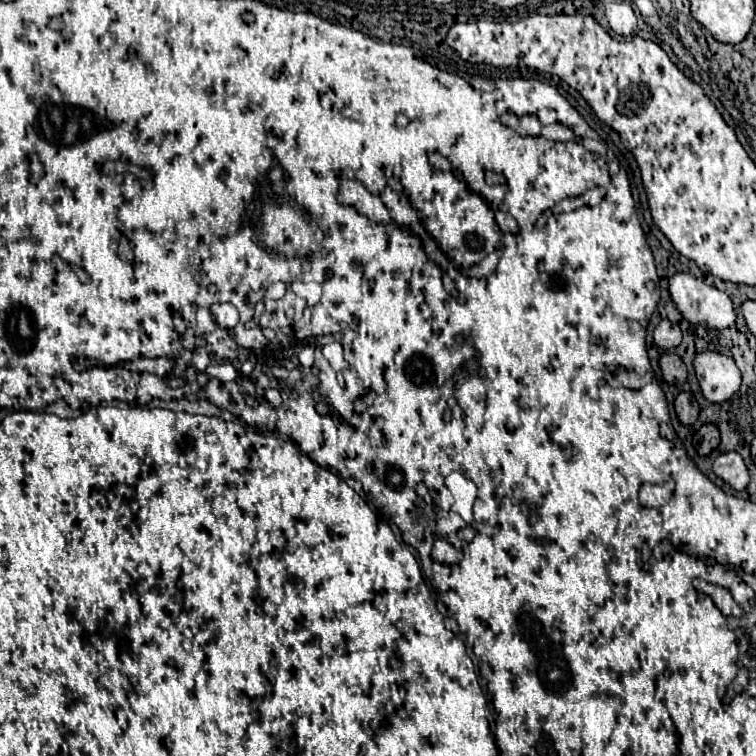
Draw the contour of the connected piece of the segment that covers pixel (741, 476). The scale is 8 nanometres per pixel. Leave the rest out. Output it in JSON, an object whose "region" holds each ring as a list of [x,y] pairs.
{"region":[[[737,452],[719,454],[713,462],[713,472],[731,488],[745,490],[749,484],[749,472],[743,458]]]}

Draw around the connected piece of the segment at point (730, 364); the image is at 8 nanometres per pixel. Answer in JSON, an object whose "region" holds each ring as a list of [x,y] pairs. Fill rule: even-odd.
{"region":[[[703,352],[695,358],[695,374],[703,396],[709,402],[729,400],[741,386],[741,372],[735,360],[719,352]]]}

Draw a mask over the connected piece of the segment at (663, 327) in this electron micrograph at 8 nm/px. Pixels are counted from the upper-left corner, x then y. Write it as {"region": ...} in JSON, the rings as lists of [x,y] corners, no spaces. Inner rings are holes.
{"region":[[[661,320],[653,332],[655,344],[663,350],[671,350],[675,346],[681,344],[681,330],[677,324],[669,322],[669,320]]]}

